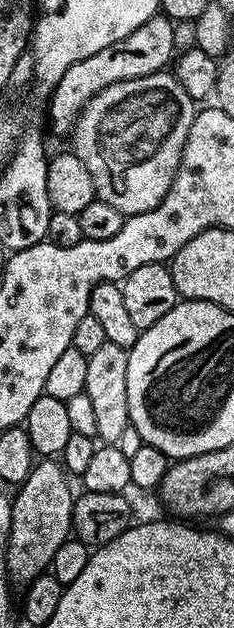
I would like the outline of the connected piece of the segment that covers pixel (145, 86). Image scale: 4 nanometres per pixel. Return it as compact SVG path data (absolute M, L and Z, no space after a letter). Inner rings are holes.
M159 72L117 82L92 96L92 100L82 109L72 127L72 150L80 156L80 160L84 160L88 172L92 172L92 184L97 201L112 204L112 208L119 210L123 216L156 208L156 204L164 200L176 176L195 113L195 99L190 98L188 92L184 92L184 88L180 88L180 84L170 72Z

